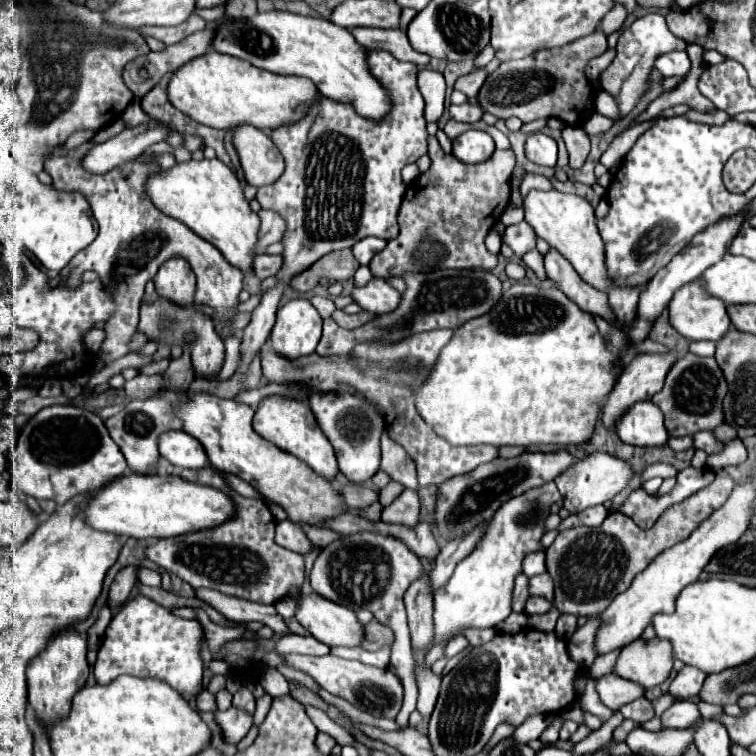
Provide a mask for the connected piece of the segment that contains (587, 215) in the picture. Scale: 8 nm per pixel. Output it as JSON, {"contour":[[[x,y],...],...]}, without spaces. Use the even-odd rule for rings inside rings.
{"contour":[[[530,191],[524,199],[526,221],[534,227],[536,235],[550,243],[564,259],[570,261],[574,271],[580,275],[584,283],[596,287],[600,291],[608,291],[612,283],[608,283],[608,271],[604,271],[604,243],[600,239],[594,209],[590,203],[578,195],[564,195],[560,191]]]}

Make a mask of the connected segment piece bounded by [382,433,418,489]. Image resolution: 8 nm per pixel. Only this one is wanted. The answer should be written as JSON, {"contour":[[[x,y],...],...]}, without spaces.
{"contour":[[[386,433],[382,435],[382,469],[398,483],[402,483],[408,489],[418,489],[416,479],[416,467],[410,455],[396,445]]]}

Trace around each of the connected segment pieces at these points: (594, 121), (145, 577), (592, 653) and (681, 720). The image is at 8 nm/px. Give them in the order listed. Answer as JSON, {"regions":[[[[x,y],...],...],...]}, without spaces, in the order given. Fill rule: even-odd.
{"regions":[[[[594,111],[594,113],[582,123],[582,129],[584,129],[588,135],[600,135],[600,133],[608,131],[612,125],[614,125],[614,123],[612,123],[608,117],[604,117],[604,115],[600,115],[600,113]]],[[[138,569],[138,579],[140,579],[140,583],[144,583],[144,585],[160,587],[160,573],[158,573],[158,571],[152,571],[152,569]]],[[[600,617],[596,619],[588,619],[586,625],[578,627],[574,631],[574,635],[570,637],[568,641],[568,653],[570,657],[580,663],[582,667],[590,667],[596,659],[596,647],[594,647],[594,641],[596,641],[596,631],[600,627]]],[[[680,701],[680,703],[674,703],[668,711],[662,713],[662,723],[664,727],[690,727],[694,723],[694,719],[700,719],[700,709],[698,709],[698,703],[694,701]]]]}

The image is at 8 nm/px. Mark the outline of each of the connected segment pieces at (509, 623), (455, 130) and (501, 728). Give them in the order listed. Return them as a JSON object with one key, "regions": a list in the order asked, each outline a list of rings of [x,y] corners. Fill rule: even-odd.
{"regions":[[[[510,613],[502,623],[496,625],[496,631],[500,631],[500,633],[516,633],[516,631],[522,631],[524,627],[528,627],[528,615]]],[[[448,121],[446,123],[446,127],[444,127],[444,133],[448,135],[448,139],[452,141],[452,139],[456,139],[460,133],[464,133],[464,131],[468,131],[470,129],[470,125],[468,123],[456,123],[456,121]]],[[[507,723],[500,724],[483,751],[489,752],[500,740],[510,737],[514,731],[515,728],[512,725]]]]}

